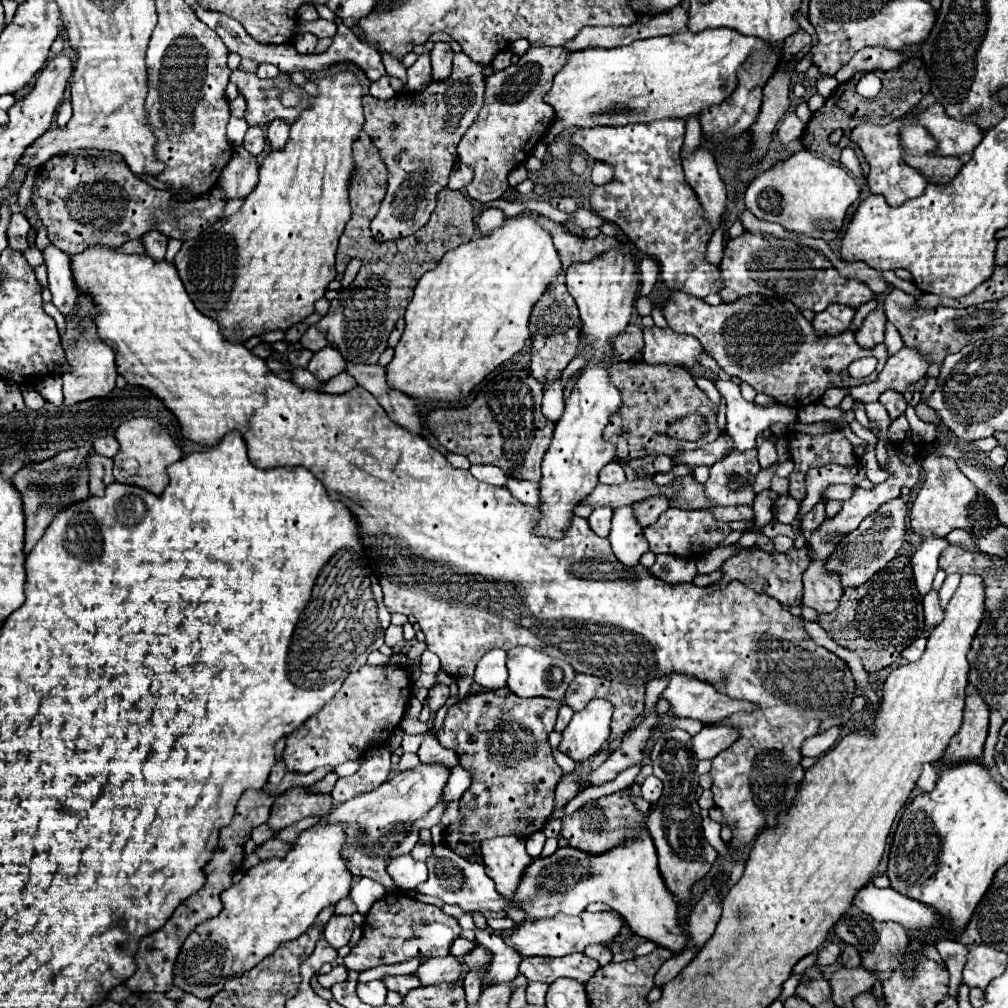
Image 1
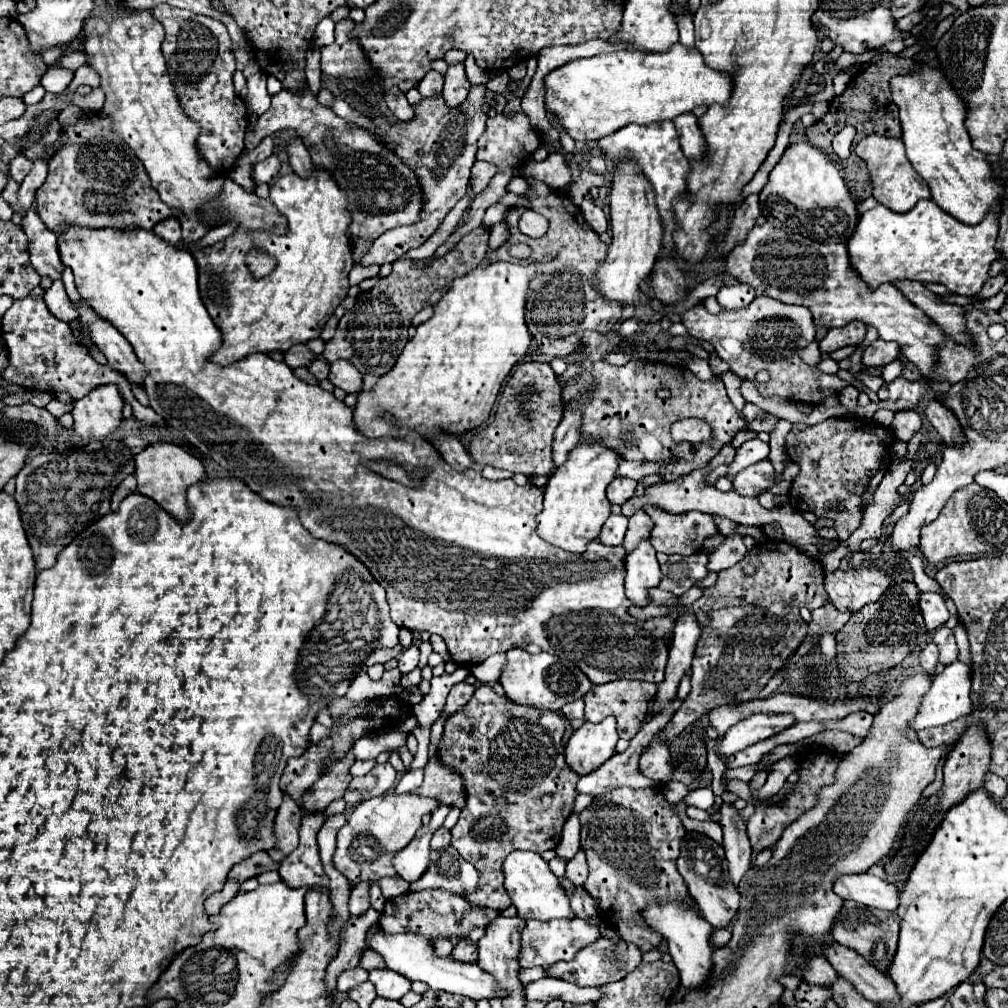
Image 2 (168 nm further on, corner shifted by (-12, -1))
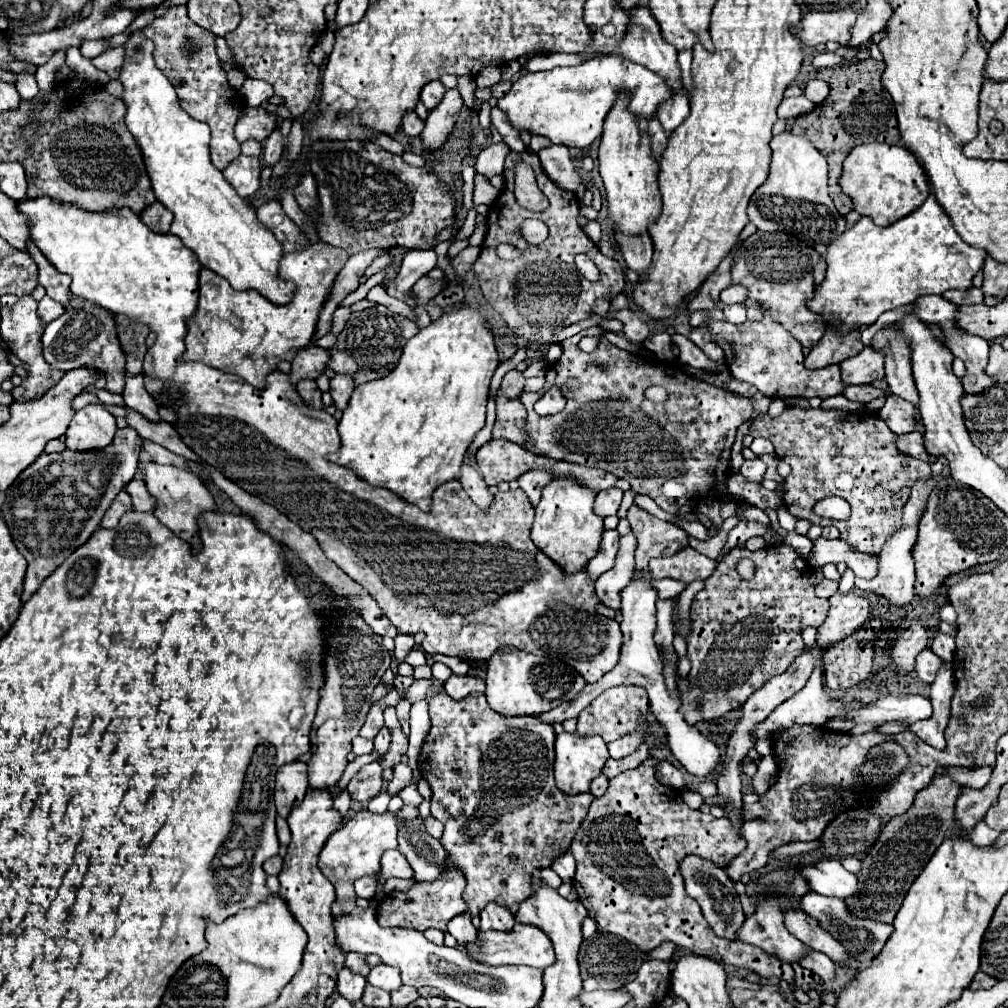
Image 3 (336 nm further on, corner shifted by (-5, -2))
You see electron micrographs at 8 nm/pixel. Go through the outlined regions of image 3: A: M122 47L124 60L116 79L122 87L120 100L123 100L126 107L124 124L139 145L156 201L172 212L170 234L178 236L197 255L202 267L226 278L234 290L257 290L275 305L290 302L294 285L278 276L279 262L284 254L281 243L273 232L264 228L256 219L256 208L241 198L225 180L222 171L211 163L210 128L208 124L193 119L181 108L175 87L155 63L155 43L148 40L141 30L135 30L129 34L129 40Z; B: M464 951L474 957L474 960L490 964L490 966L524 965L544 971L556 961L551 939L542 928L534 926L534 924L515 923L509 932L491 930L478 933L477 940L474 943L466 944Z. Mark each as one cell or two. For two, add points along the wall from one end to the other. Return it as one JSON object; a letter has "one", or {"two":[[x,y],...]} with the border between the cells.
{"A":"one","B":"one"}

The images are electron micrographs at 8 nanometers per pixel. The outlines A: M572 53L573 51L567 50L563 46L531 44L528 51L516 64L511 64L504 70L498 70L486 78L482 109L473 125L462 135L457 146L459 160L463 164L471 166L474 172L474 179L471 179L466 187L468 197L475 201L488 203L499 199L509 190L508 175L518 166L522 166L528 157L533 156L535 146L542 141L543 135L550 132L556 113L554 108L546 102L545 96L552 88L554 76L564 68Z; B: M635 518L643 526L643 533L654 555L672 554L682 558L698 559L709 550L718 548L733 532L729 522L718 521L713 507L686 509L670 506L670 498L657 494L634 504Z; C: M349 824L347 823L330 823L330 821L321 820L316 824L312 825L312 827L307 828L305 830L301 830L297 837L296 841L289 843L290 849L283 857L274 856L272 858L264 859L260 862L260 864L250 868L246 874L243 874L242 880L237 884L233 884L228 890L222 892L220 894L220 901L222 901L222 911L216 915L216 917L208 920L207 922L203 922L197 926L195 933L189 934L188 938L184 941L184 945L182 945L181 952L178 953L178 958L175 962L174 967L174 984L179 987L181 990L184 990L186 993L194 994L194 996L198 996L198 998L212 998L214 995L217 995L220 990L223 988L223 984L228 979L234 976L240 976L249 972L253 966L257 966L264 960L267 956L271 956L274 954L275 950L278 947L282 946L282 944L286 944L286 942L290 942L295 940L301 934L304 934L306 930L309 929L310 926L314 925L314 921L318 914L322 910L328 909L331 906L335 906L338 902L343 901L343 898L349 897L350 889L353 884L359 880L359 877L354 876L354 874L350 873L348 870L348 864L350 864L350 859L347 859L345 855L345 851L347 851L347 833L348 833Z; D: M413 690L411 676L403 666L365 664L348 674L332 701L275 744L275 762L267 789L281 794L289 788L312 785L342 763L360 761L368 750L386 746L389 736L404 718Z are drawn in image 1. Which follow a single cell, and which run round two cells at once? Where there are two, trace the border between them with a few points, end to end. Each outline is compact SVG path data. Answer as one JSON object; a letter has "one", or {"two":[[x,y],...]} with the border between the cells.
{"A":"one","B":{"two":[[670,507],[652,523],[643,527]]},"C":"one","D":{"two":[[285,739],[281,758],[290,771],[304,774],[323,766],[328,766],[332,769]]}}

